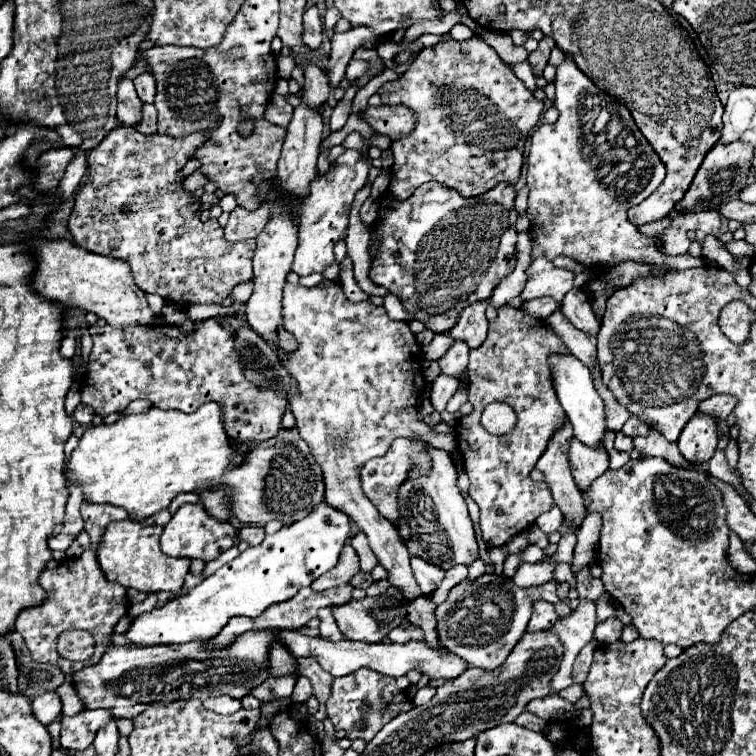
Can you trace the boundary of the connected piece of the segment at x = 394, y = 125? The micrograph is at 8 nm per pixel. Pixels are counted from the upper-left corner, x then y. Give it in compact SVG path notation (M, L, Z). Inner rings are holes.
M367 106L361 112L361 118L369 126L389 138L399 138L403 132L413 130L413 112L405 106Z

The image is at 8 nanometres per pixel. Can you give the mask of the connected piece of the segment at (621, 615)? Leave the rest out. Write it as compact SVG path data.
M604 593L601 598L597 598L595 606L597 606L597 618L599 618L597 622L601 622L601 620L605 620L609 616L617 616L623 624L631 622L629 616L625 614L625 608L621 608L608 593Z

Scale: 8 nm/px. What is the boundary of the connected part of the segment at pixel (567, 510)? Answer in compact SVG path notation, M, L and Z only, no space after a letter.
M565 420L565 424L557 428L557 432L551 436L535 468L543 472L545 482L553 494L553 500L561 508L563 516L569 516L569 520L577 520L577 526L581 526L587 512L585 512L581 490L577 488L569 470L567 452L569 452L571 436L573 436L573 428Z

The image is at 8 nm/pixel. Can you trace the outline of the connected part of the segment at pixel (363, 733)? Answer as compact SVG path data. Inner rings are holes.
M359 668L355 672L347 674L347 676L335 678L333 690L331 690L331 698L329 698L329 704L327 704L327 716L331 718L335 728L343 728L347 732L349 740L361 738L361 740L369 742L379 732L379 728L383 728L385 722L389 722L399 712L405 712L409 708L413 708L413 702L407 702L405 692L397 688L393 678L381 676L381 674L377 674L377 672L369 670L369 668ZM363 702L367 702L371 706L371 712L367 712L363 716L365 728L357 730L355 728L355 720L361 720L361 706L363 706Z

